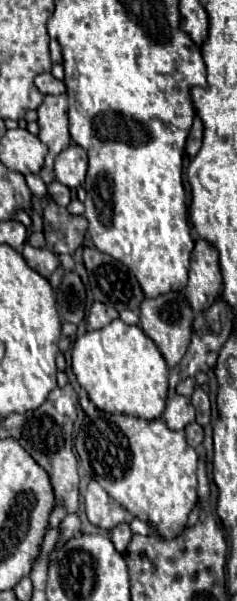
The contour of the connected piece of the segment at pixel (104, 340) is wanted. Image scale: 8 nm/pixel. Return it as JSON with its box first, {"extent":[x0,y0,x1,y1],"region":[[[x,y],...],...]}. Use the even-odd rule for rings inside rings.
{"extent":[73,319,169,419],"region":[[[113,319],[103,329],[81,335],[73,347],[73,373],[101,411],[157,419],[165,409],[169,367],[157,345],[139,325],[127,325],[121,319]]]}

